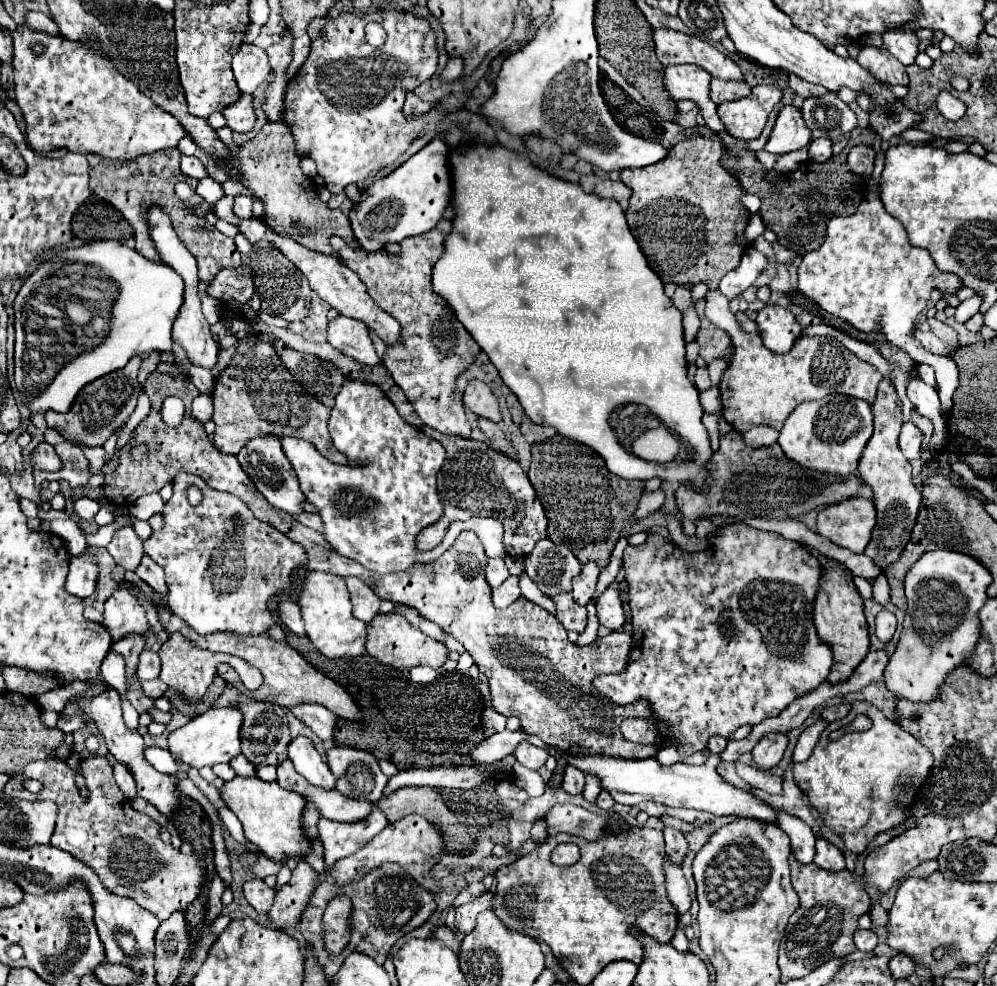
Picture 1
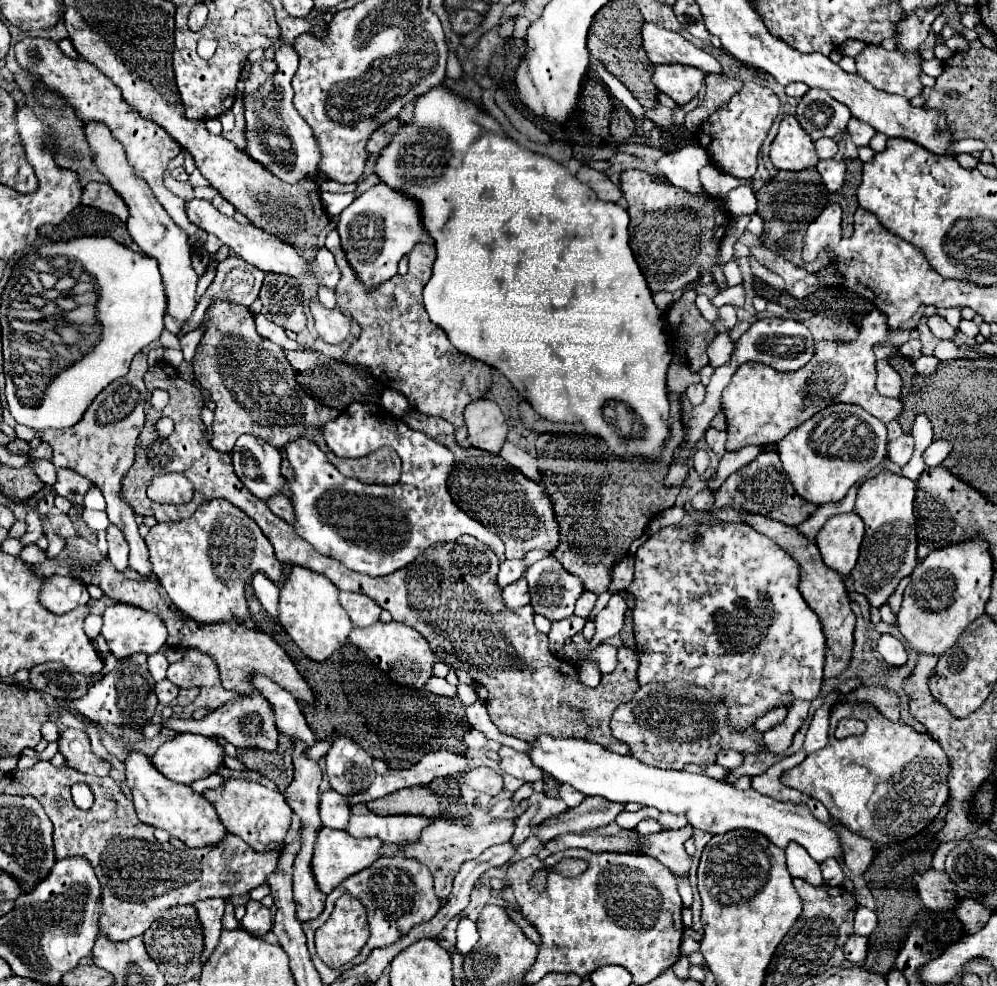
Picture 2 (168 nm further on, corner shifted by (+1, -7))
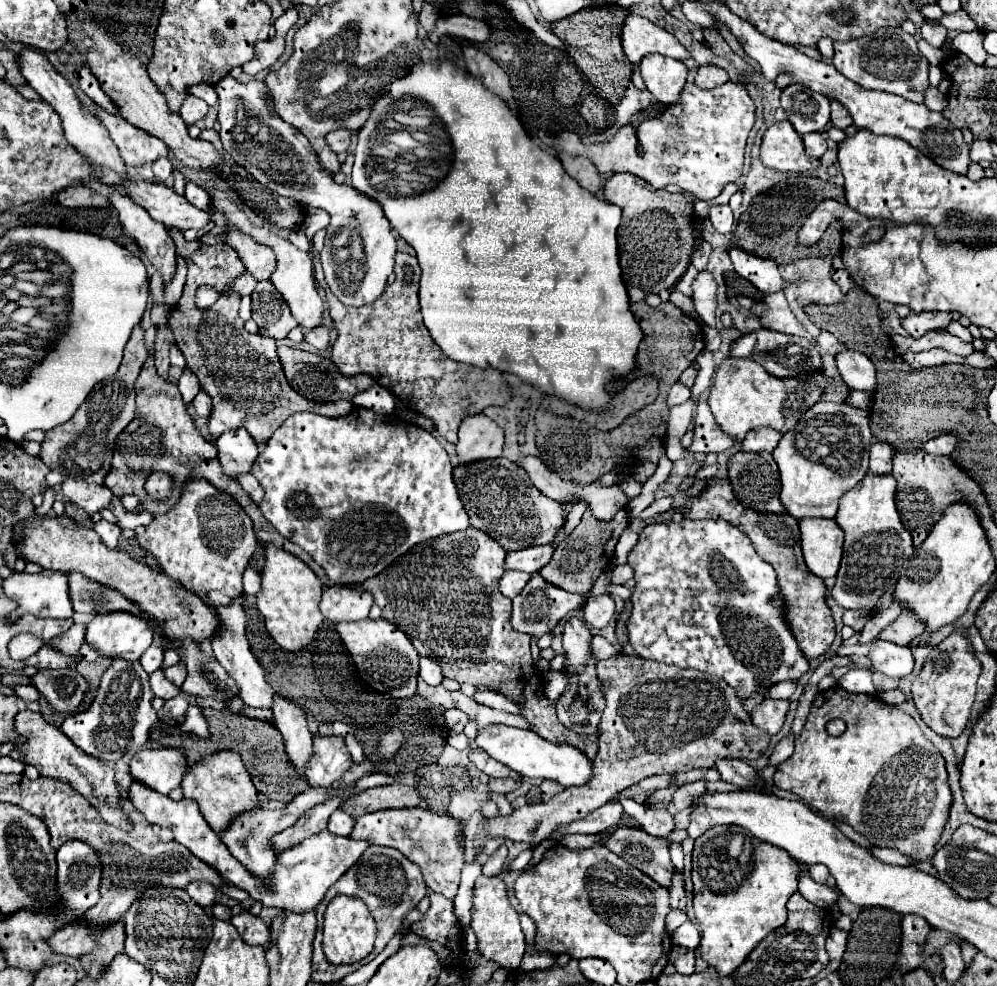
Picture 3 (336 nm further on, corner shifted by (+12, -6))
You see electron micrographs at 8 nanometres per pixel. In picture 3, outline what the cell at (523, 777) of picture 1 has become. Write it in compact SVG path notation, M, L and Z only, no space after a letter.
M502 845L498 851L494 851L494 853L488 857L488 861L486 861L484 867L482 867L482 873L484 873L486 877L500 875L500 873L504 871L504 859L506 859L506 855L508 855L508 849L506 849L506 845Z

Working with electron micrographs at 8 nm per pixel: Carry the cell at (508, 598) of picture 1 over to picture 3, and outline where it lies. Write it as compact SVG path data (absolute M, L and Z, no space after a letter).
M506 571L504 577L500 579L500 591L502 591L502 595L506 595L510 599L516 597L524 589L524 585L530 581L530 577L532 575L524 573L524 571Z

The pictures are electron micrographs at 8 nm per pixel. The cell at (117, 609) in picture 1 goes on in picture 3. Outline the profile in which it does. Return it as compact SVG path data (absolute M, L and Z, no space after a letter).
M124 613L96 615L86 625L86 643L102 657L138 661L152 645L154 631L144 619Z

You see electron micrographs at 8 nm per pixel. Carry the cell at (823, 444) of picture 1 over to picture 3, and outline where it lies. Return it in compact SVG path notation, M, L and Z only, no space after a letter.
M818 401L788 433L784 433L772 455L780 467L780 501L786 513L794 519L836 517L840 497L856 487L868 473L872 439L868 423L868 413L862 409L854 409L846 403Z

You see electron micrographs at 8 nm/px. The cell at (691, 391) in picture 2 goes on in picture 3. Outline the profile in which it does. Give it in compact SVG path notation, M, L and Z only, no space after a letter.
M678 381L678 383L674 383L674 385L670 387L668 401L666 401L666 403L672 407L672 405L680 405L680 403L684 403L684 401L688 401L688 399L690 399L690 389Z

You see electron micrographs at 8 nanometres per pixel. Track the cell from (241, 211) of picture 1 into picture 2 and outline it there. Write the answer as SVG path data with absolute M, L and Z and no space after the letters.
M215 196L215 198L213 198L213 206L215 206L221 214L225 214L225 216L235 216L235 206L233 206L229 200L225 200L223 196Z

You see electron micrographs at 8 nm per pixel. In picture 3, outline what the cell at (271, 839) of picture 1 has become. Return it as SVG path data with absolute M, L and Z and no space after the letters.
M218 751L212 755L202 757L194 765L186 767L186 773L182 777L182 793L184 799L192 799L198 803L202 817L206 823L220 835L222 829L226 829L226 823L234 819L234 815L258 807L258 793L256 787L248 775L248 771L242 765L242 759L234 751Z

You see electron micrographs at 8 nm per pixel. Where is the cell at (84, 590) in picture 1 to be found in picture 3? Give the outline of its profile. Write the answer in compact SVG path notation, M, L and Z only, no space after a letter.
M60 571L40 573L12 573L2 581L4 593L18 601L22 613L68 619L74 611L70 607L66 575Z

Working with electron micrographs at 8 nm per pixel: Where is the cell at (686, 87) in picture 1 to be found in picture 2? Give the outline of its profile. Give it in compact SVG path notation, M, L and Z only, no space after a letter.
M681 64L655 66L655 74L653 74L655 86L681 106L697 96L697 92L703 86L703 78L705 74L701 70Z

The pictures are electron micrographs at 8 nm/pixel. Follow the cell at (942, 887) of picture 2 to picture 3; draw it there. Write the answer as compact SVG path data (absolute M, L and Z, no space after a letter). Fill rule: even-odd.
M842 687L820 691L812 703L802 733L796 737L794 755L784 761L774 773L774 785L798 795L820 815L848 823L876 847L894 847L914 857L918 861L918 869L934 875L934 871L930 871L930 855L934 855L936 843L948 821L952 793L948 787L944 757L924 737L918 723L902 709L886 705L874 695L848 693ZM832 717L846 719L846 731L840 737L826 733L826 723Z

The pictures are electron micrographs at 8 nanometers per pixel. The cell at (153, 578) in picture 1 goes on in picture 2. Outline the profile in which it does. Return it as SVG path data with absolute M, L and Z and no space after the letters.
M141 352L133 358L131 370L121 380L113 380L113 384L109 384L93 400L93 404L85 410L85 416L73 428L67 428L67 430L49 428L35 431L17 424L15 432L19 439L27 442L36 437L49 442L53 446L53 464L57 468L71 468L101 486L105 502L107 502L109 524L121 528L121 532L125 534L125 540L129 542L129 548L131 548L129 566L135 572L139 572L141 576L151 578L153 570L151 570L151 560L149 560L149 548L139 534L139 528L135 522L135 512L129 508L129 504L125 504L119 498L121 478L125 476L125 472L131 468L131 464L135 460L133 448L135 448L135 442L137 442L137 438L143 430L143 422L145 422L145 414L143 414L143 404L145 404L145 396L147 396L147 388L143 384L145 372L147 372L147 354Z

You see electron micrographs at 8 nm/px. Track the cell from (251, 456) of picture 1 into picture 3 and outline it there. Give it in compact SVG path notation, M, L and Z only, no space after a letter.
M246 429L224 431L216 439L216 447L218 447L220 463L228 475L238 477L240 473L250 473L250 467L258 455L258 449Z

